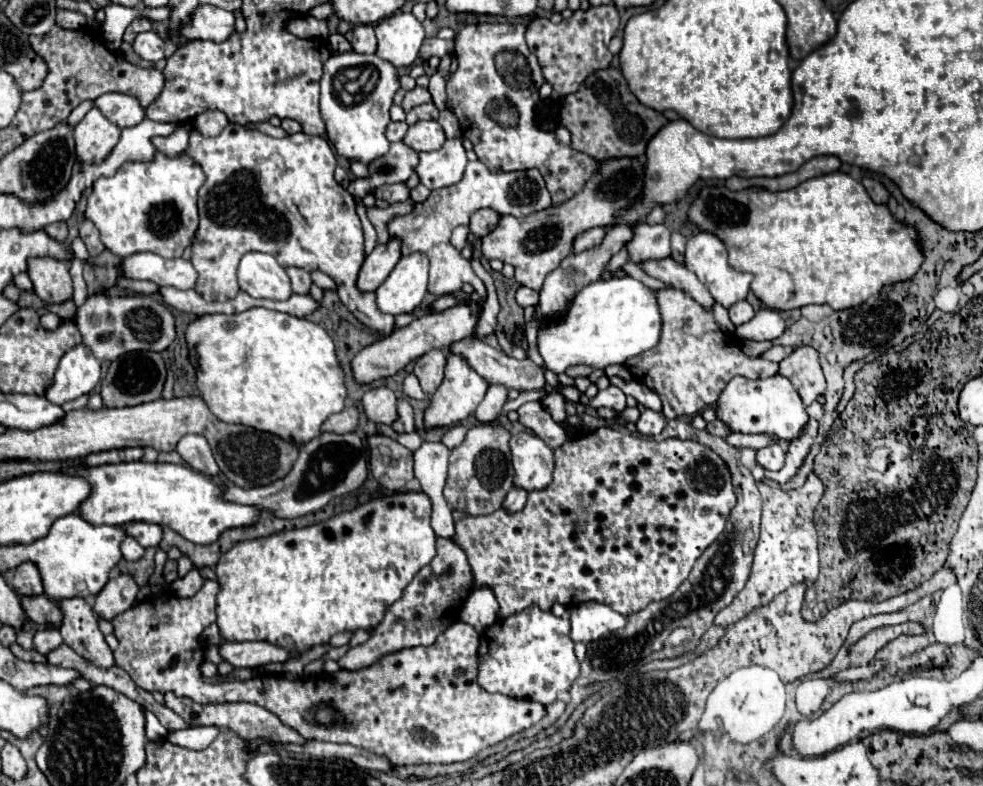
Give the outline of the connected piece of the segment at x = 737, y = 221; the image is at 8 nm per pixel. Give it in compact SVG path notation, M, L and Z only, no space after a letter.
M831 172L825 176L809 178L809 180L801 182L799 186L795 186L793 190L785 190L785 192L767 192L763 188L747 188L741 192L731 192L725 186L709 186L709 188L703 188L699 192L699 198L689 208L689 220L693 224L697 224L699 230L707 230L707 232L717 234L727 244L729 264L735 270L751 272L755 276L751 282L751 290L767 308L773 308L773 310L793 310L793 308L803 308L809 304L827 304L833 310L859 306L859 304L863 304L863 300L867 300L867 296L879 294L887 284L897 284L899 280L911 280L911 276L915 276L915 272L921 268L921 264L925 260L925 254L923 254L921 244L919 244L919 232L915 232L915 228L911 228L903 222L897 222L895 216L891 214L891 210L887 208L887 204L875 204L869 198L863 184L855 178L851 178L849 174L843 174L843 172Z

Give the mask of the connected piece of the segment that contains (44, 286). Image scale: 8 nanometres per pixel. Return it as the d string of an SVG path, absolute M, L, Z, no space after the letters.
M49 256L27 260L27 272L33 282L35 294L47 304L63 302L71 298L73 286L69 266L63 260L51 260Z

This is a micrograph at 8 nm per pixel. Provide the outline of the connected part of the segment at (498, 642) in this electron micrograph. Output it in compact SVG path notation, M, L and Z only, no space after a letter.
M531 604L509 618L501 618L481 632L477 684L487 692L527 698L547 706L555 702L557 692L569 690L577 676L579 662L573 654L569 622L541 610L537 604Z

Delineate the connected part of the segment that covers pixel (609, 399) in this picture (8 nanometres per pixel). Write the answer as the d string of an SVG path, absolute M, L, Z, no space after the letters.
M609 386L605 390L599 390L599 394L591 400L591 406L593 408L605 406L605 408L613 408L613 410L619 410L621 412L625 408L625 394L619 388Z

